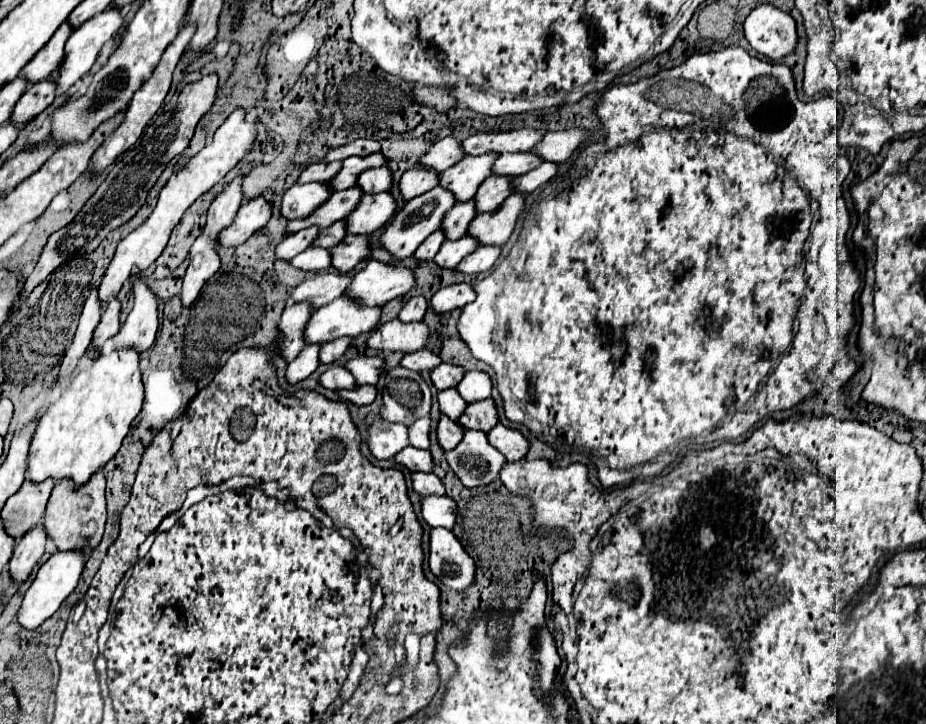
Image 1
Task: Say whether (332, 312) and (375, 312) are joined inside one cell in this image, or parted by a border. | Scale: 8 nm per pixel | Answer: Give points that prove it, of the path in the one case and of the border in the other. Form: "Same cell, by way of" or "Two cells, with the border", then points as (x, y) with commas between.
Same cell, by way of (353, 321)

